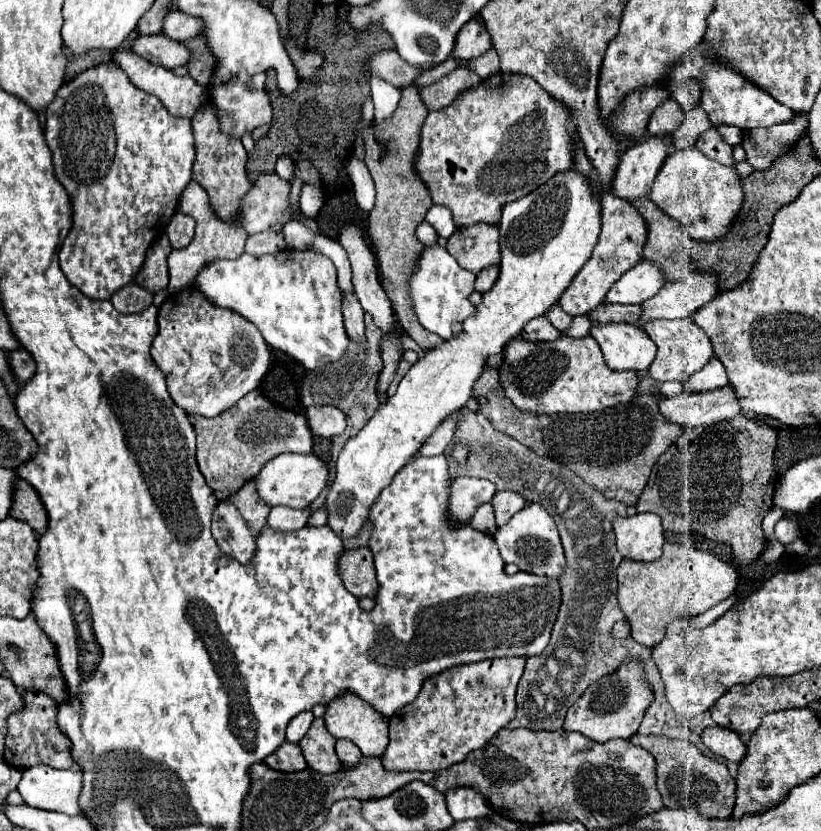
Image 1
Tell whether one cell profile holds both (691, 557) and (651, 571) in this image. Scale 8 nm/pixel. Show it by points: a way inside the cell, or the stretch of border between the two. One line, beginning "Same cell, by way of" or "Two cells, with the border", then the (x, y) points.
Same cell, by way of (692, 555), (683, 559)

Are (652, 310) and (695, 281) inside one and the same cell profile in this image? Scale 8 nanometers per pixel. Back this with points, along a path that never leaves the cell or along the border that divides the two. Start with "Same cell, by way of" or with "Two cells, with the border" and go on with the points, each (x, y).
Same cell, by way of (669, 311)

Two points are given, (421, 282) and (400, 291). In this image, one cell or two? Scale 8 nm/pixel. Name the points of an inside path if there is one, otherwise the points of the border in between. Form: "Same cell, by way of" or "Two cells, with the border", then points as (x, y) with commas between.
Two cells, with the border (425, 247), (420, 256), (418, 267), (415, 269), (410, 280), (413, 307), (420, 324), (426, 330), (438, 334), (438, 336), (447, 341)

